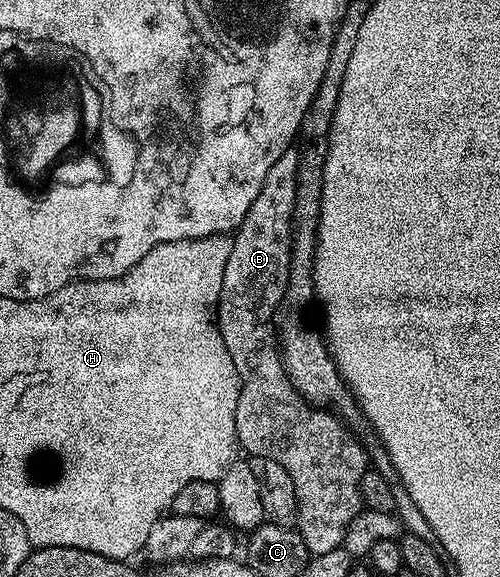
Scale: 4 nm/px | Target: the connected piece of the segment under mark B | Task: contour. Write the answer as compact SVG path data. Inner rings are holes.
M290 146L283 154L279 154L279 159L272 164L270 172L267 173L267 178L263 178L263 190L259 190L255 202L251 202L251 210L247 210L247 218L243 218L243 222L232 233L233 245L231 246L231 258L227 258L227 270L223 270L223 286L219 290L217 329L223 338L223 346L227 346L227 350L231 354L231 362L235 362L235 370L241 383L239 402L235 406L235 430L237 431L238 445L244 451L246 448L249 451L248 455L250 457L262 456L263 458L271 458L271 462L279 462L279 466L283 466L283 470L287 470L288 476L291 477L291 482L295 482L295 498L297 499L297 523L295 527L300 532L303 542L306 543L306 548L309 553L313 556L322 556L344 545L345 531L351 522L351 518L355 518L363 511L361 483L371 463L369 463L369 456L365 453L364 446L353 437L352 430L339 417L332 416L329 413L332 411L326 410L324 407L310 404L308 400L303 399L297 393L281 361L281 346L277 335L277 322L275 317L277 308L281 305L283 294L287 290L287 282L289 281L289 266L291 264L291 250L293 249L293 211L295 210L295 194L297 193L297 175L299 174L300 157L300 151L293 146Z

